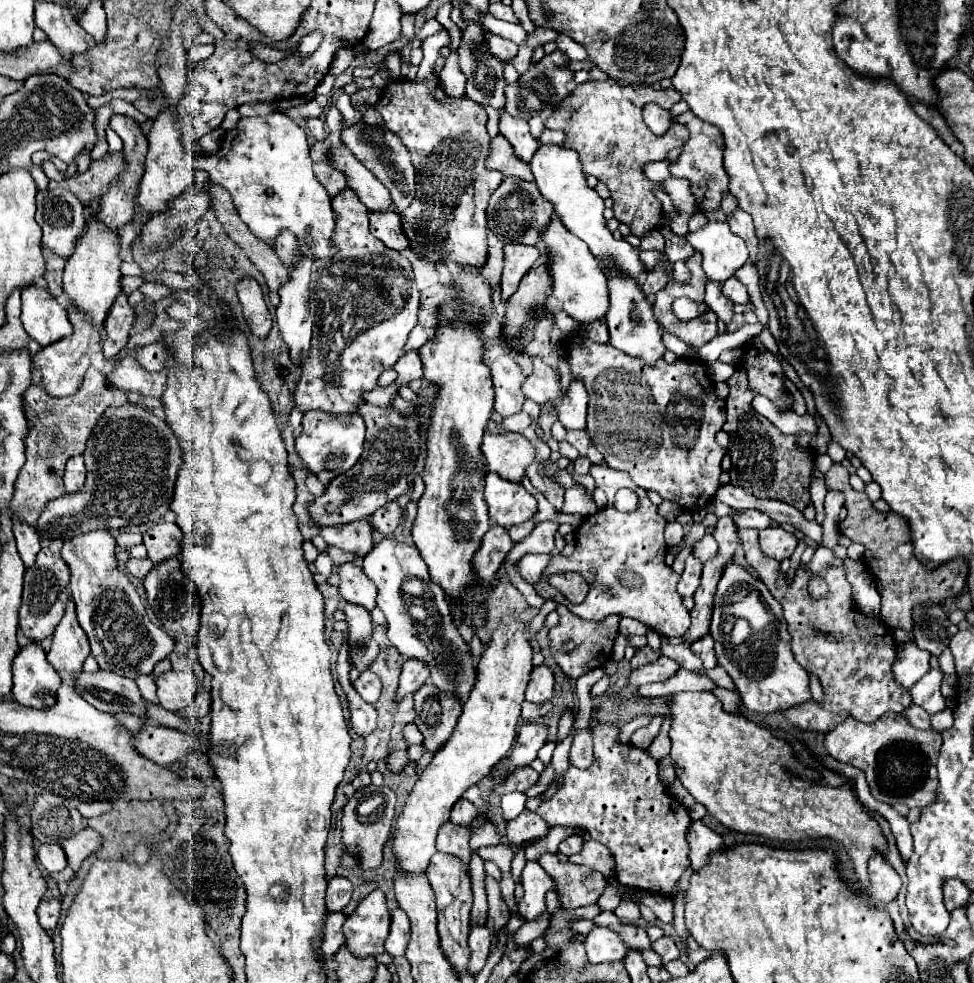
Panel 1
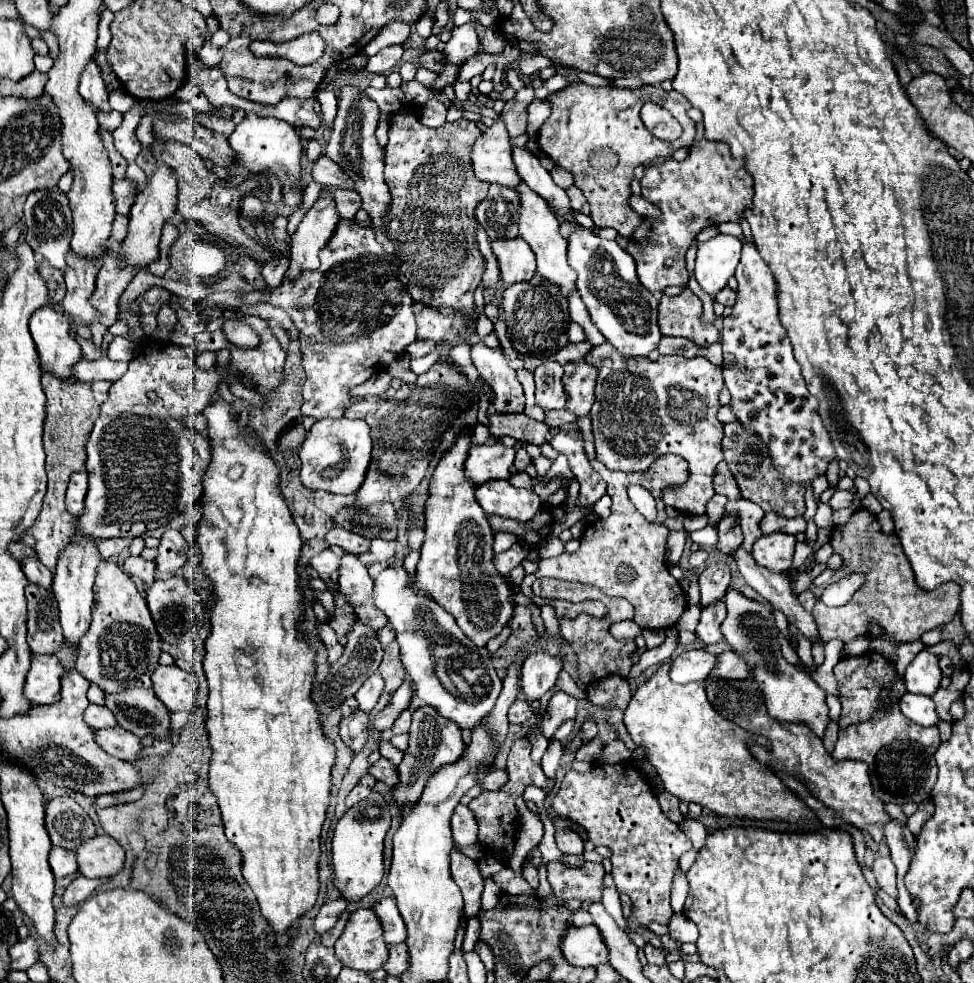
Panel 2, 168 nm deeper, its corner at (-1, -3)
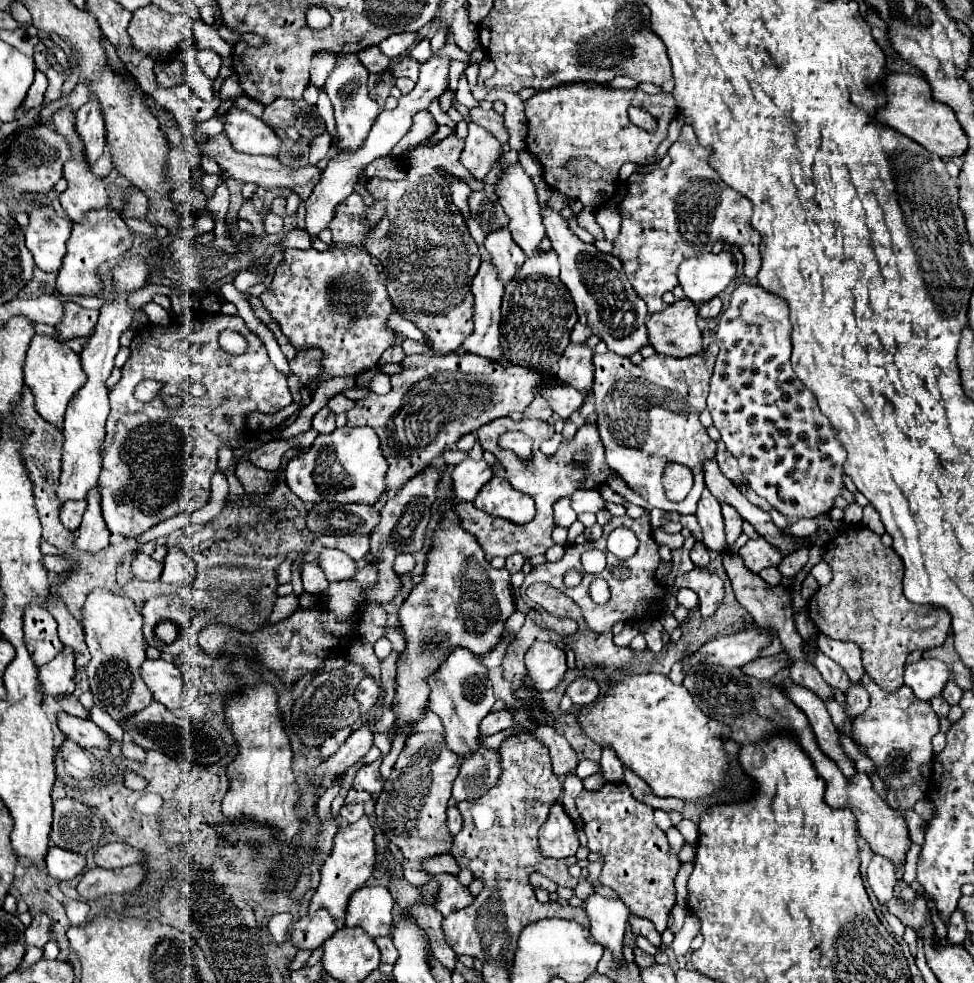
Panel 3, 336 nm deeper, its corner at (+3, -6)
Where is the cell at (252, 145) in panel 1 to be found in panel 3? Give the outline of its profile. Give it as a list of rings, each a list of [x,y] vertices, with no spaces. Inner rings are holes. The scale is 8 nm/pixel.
[[[231,107],[227,111],[225,133],[235,151],[277,157],[281,147],[281,139],[273,129],[269,129],[261,119],[239,107]]]

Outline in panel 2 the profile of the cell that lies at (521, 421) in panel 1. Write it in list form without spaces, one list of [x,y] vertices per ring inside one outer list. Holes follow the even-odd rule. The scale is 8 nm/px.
[[[567,409],[550,410],[546,411],[545,414],[544,423],[549,428],[559,428],[563,424],[576,421],[576,416],[574,414],[569,414]]]

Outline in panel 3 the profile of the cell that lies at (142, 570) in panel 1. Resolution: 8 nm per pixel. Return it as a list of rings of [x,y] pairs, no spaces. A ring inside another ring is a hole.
[[[137,555],[131,565],[131,571],[141,581],[159,581],[161,577],[161,563],[151,559],[149,555]]]

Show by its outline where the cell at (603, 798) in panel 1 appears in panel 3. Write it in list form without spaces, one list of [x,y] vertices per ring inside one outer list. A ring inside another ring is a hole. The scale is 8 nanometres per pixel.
[[[605,783],[599,791],[583,791],[577,797],[577,809],[585,823],[589,849],[603,857],[599,883],[611,887],[633,915],[651,919],[663,933],[675,905],[673,879],[681,863],[671,853],[665,833],[655,825],[653,809],[637,801],[625,783]]]

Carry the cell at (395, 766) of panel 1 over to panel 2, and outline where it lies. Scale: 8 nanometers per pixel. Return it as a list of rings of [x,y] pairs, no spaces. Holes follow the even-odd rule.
[[[379,758],[379,760],[369,768],[369,772],[371,772],[377,780],[383,780],[383,782],[389,784],[389,786],[395,786],[395,784],[399,782],[399,778],[397,778],[397,766],[395,766],[391,760],[387,760],[387,758]]]

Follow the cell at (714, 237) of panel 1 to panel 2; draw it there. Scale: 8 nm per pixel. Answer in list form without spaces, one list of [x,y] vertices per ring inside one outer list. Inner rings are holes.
[[[717,234],[707,242],[699,242],[695,260],[695,278],[699,286],[715,296],[723,290],[729,278],[735,274],[741,258],[741,240],[735,236]]]

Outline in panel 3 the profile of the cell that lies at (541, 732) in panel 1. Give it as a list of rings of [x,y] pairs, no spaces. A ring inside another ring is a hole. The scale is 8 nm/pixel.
[[[575,679],[569,689],[567,695],[573,699],[575,705],[581,705],[581,701],[595,701],[599,695],[599,683],[597,679]]]

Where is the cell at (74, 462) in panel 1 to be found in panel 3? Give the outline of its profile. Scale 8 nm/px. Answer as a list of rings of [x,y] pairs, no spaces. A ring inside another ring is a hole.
[[[67,501],[61,507],[61,523],[65,525],[65,529],[75,533],[77,525],[81,523],[83,511],[85,511],[85,501]]]

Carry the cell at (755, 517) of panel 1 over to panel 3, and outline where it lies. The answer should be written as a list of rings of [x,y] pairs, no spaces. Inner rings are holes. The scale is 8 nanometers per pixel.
[[[801,519],[795,525],[787,527],[787,533],[795,535],[795,537],[809,537],[809,535],[815,535],[817,529],[819,529],[819,525],[813,519]]]

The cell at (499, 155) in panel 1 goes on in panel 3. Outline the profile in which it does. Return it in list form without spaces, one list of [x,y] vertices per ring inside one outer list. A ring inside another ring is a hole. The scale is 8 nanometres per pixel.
[[[469,123],[469,135],[465,139],[465,147],[461,151],[461,165],[475,177],[483,179],[489,169],[501,157],[501,143],[487,133],[483,127]]]

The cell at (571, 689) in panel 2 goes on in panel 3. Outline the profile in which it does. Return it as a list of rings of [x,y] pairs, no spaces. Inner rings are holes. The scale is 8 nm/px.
[[[609,748],[602,749],[601,773],[609,783],[621,783],[623,781],[623,765],[617,761],[617,755]]]

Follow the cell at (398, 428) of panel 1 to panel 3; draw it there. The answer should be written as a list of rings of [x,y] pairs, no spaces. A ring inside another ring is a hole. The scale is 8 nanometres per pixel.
[[[449,353],[445,357],[441,355],[407,355],[401,361],[401,373],[391,375],[391,391],[387,395],[375,395],[367,393],[365,397],[355,401],[355,407],[347,411],[347,425],[349,427],[371,427],[379,439],[385,459],[389,461],[387,469],[387,489],[395,491],[405,481],[421,473],[437,455],[441,455],[449,445],[457,443],[463,435],[477,431],[481,425],[487,425],[493,419],[507,417],[511,411],[523,411],[533,399],[535,391],[541,385],[555,385],[557,373],[555,369],[525,369],[525,367],[513,367],[513,365],[501,365],[495,361],[485,361],[485,357],[477,355],[455,355]]]

